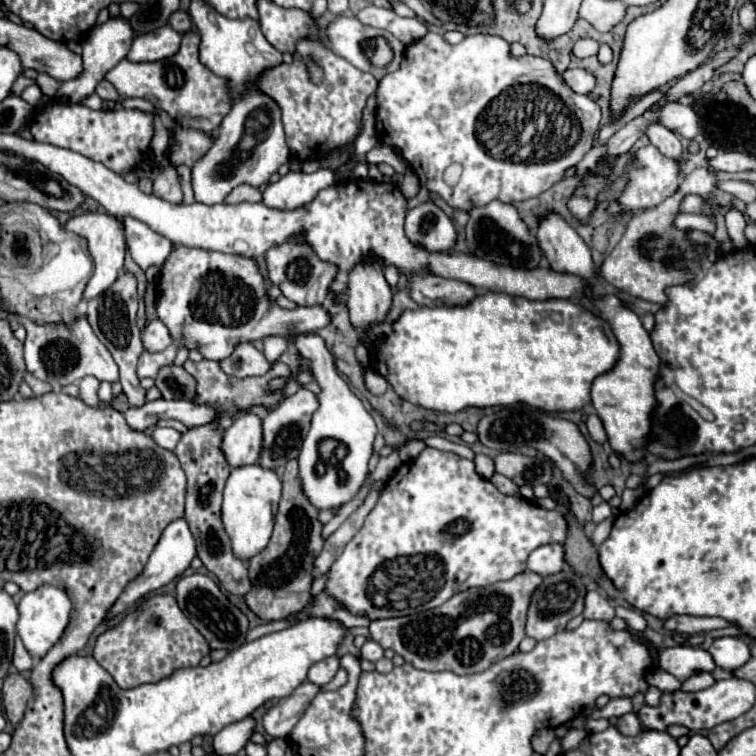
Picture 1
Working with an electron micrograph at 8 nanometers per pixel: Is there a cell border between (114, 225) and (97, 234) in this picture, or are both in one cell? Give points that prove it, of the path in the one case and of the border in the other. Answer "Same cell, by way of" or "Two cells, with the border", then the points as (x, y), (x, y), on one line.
Same cell, by way of (104, 225)

